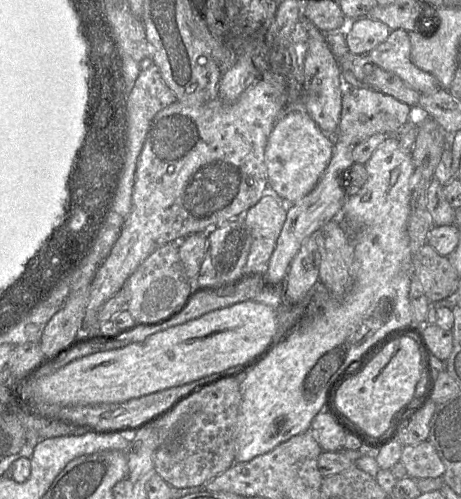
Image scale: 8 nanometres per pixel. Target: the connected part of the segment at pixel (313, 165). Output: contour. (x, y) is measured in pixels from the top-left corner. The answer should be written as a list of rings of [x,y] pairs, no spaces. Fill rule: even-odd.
[[[299,103],[285,111],[273,127],[265,149],[270,191],[287,204],[309,194],[325,171],[334,148],[334,138],[324,133]]]

